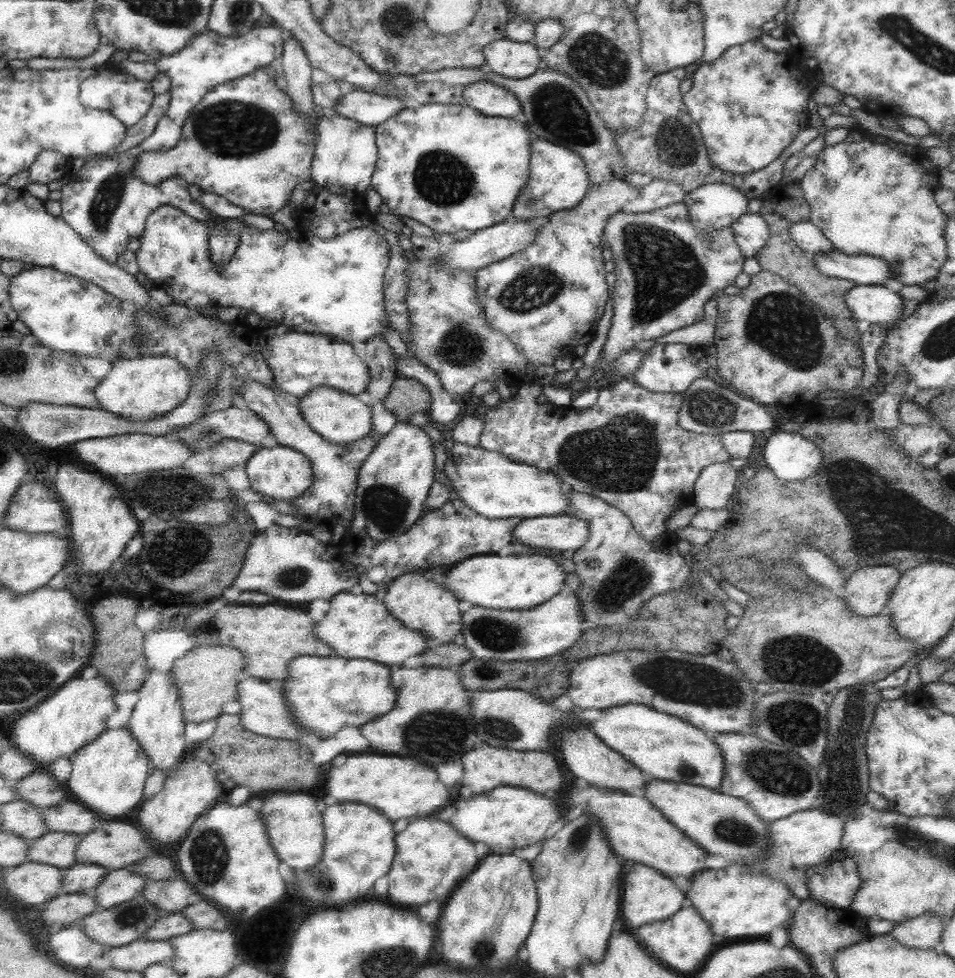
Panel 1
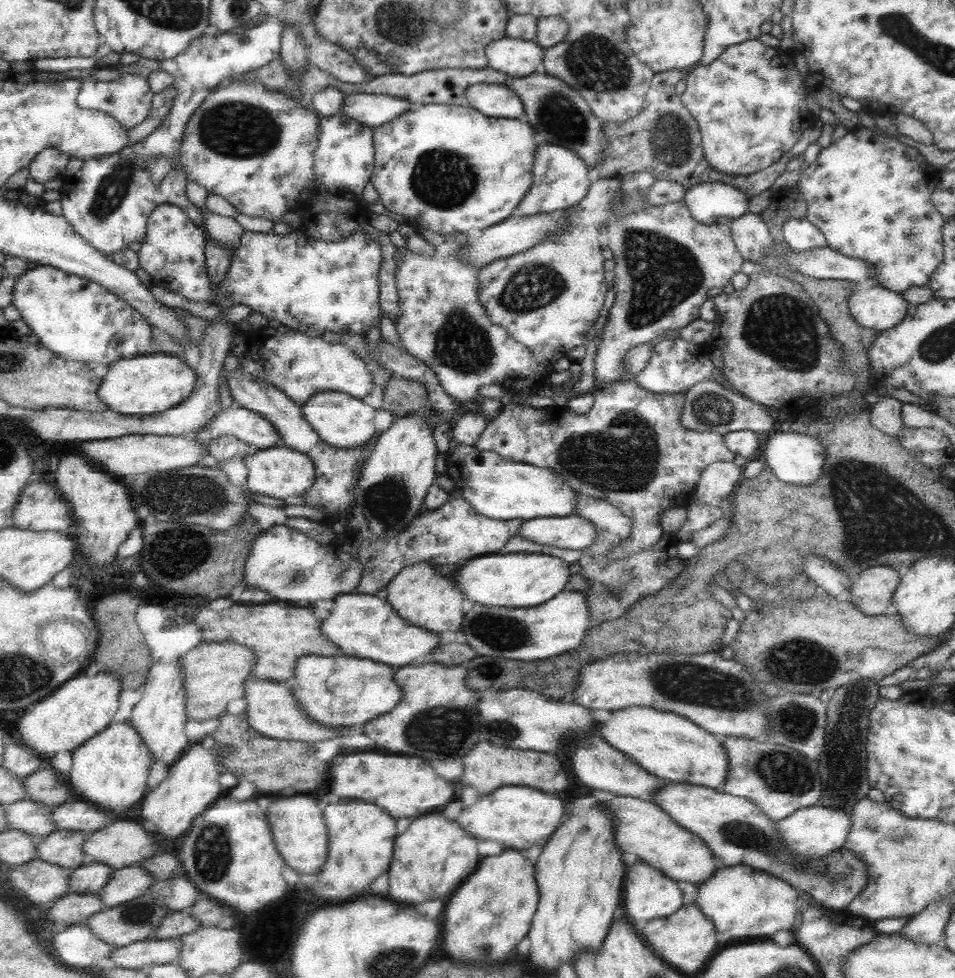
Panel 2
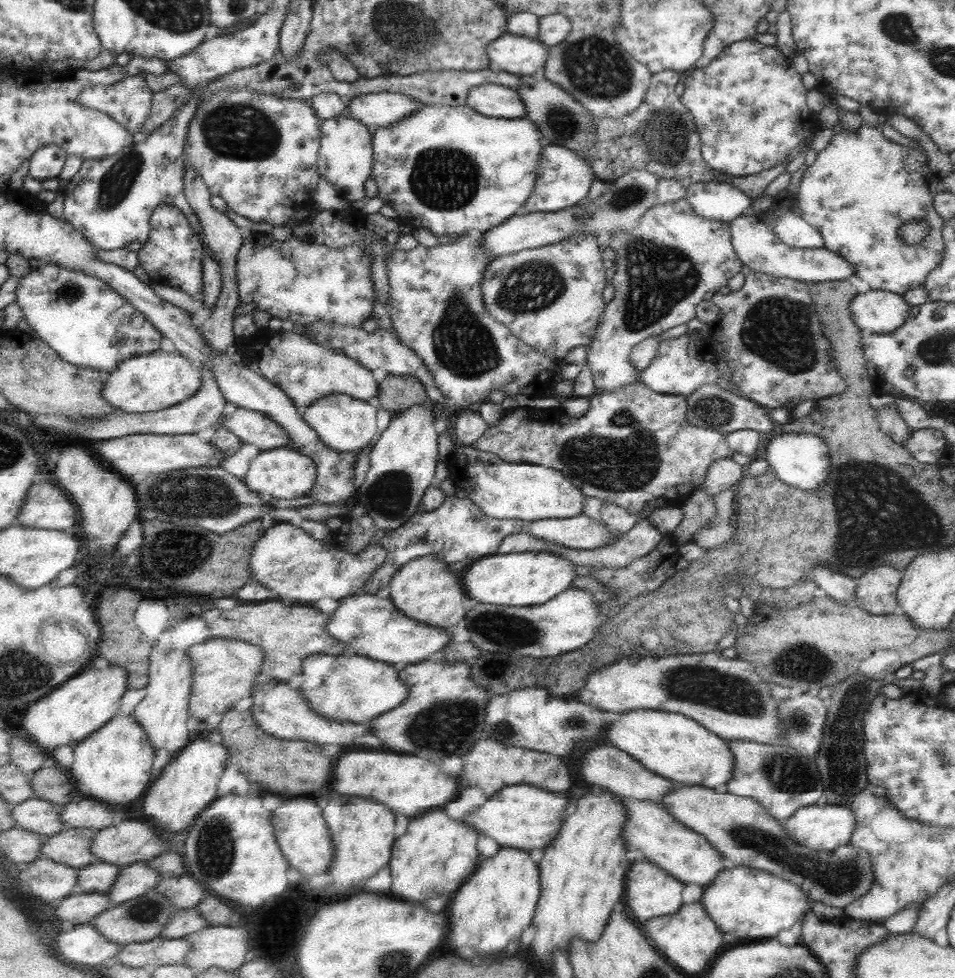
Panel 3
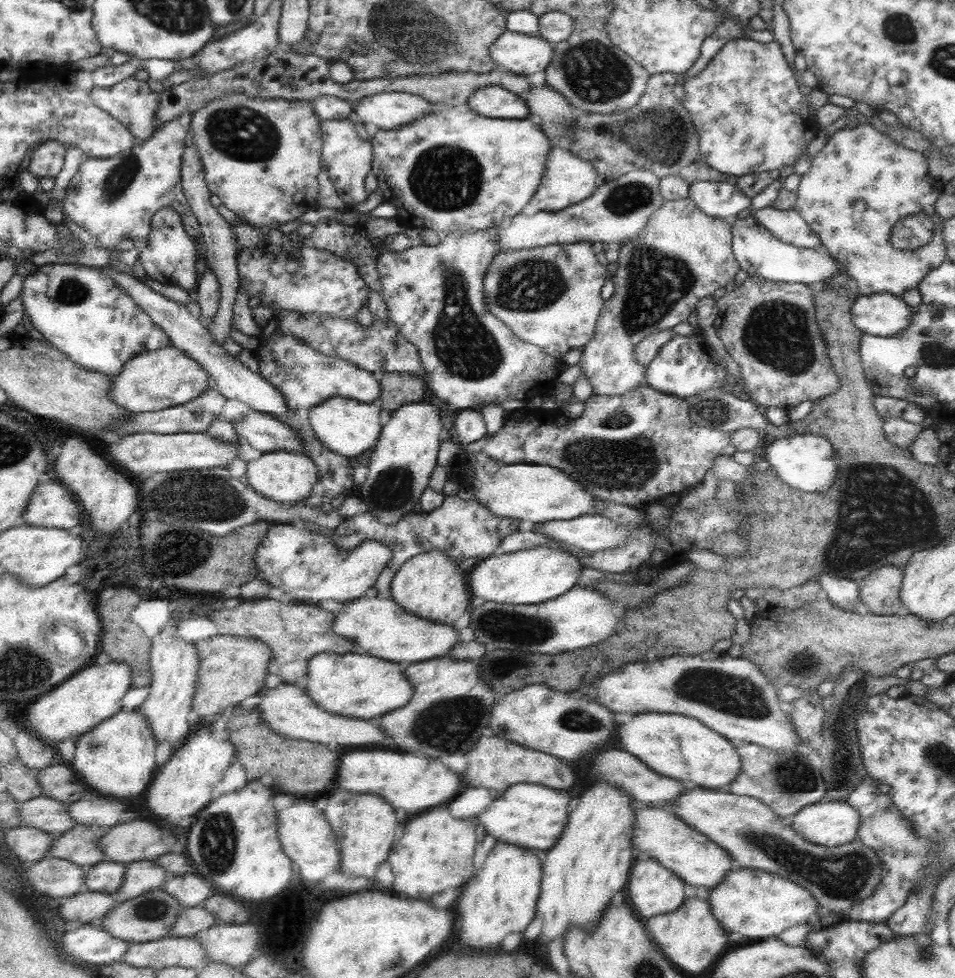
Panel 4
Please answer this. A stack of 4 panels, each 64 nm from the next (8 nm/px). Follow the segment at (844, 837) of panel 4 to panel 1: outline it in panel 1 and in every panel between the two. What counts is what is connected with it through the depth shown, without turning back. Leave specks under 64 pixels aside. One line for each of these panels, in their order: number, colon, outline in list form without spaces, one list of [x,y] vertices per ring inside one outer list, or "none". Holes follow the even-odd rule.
1: [[[803,810],[789,814],[787,818],[781,818],[767,826],[769,826],[773,848],[769,848],[767,852],[767,862],[763,870],[769,874],[769,878],[783,882],[787,890],[791,890],[793,898],[799,898],[801,902],[807,900],[809,890],[805,888],[805,880],[803,880],[805,868],[823,864],[827,858],[839,852],[845,820],[839,818],[839,814],[829,814],[821,810]]]
2: [[[809,806],[803,810],[795,810],[793,814],[789,814],[789,818],[781,820],[775,824],[781,840],[797,854],[801,854],[805,860],[807,856],[813,858],[821,858],[831,854],[833,850],[843,848],[847,836],[849,836],[849,828],[851,828],[851,818],[849,814],[843,814],[841,810],[831,810],[831,808],[823,808],[823,806]]]
3: [[[805,806],[783,828],[801,846],[811,850],[835,850],[847,846],[855,830],[855,816],[845,806]]]

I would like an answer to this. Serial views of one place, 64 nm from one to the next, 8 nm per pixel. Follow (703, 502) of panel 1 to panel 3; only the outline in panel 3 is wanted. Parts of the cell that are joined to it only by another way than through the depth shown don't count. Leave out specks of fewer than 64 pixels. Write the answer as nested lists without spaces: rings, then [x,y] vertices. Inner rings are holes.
[[[729,458],[715,460],[705,474],[705,492],[711,494],[711,498],[723,490],[723,488],[735,488],[743,478],[747,476],[747,468],[735,464]]]

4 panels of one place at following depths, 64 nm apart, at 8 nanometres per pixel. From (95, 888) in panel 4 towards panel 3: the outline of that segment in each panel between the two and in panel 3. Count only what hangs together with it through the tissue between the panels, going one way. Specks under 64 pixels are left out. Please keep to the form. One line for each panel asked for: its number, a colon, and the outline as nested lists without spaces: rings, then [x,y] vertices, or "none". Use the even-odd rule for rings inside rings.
3: [[[95,860],[91,866],[79,868],[73,896],[75,894],[107,894],[111,886],[115,884],[117,874],[119,874],[119,866]]]

